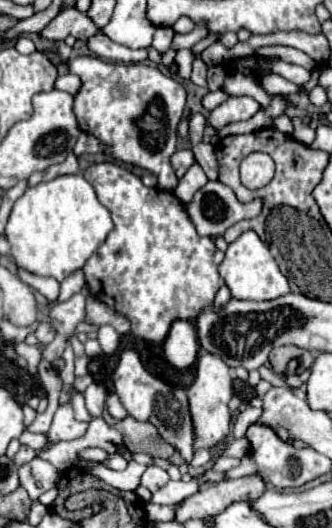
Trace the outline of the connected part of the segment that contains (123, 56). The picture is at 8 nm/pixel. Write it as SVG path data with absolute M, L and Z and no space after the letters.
M103 32L95 34L93 38L89 38L87 40L87 46L97 56L109 58L109 60L119 60L119 62L143 62L143 60L147 60L147 48L131 50L127 46L121 46L121 44L109 40Z

